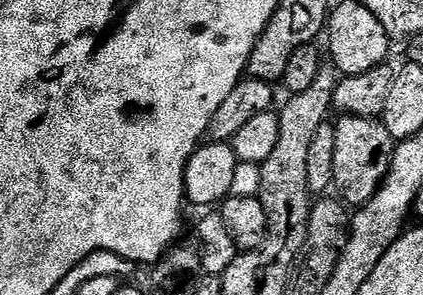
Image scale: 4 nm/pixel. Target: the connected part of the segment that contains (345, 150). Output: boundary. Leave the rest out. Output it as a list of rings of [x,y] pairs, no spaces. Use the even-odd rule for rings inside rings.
[[[352,115],[340,119],[336,122],[333,184],[346,206],[362,207],[380,191],[392,163],[395,142],[380,120]]]

